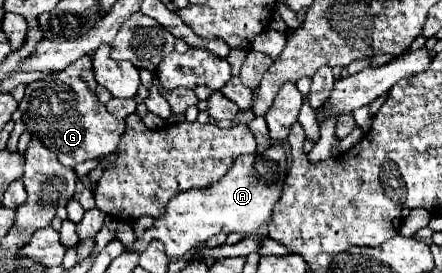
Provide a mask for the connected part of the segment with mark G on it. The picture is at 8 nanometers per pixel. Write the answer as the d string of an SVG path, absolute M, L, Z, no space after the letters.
M91 54L73 62L67 70L51 72L47 78L27 84L25 98L19 102L21 120L27 132L37 138L45 148L57 154L57 160L73 168L79 162L113 154L119 144L119 136L125 132L125 120L119 120L107 112L97 100L97 82L93 78Z

